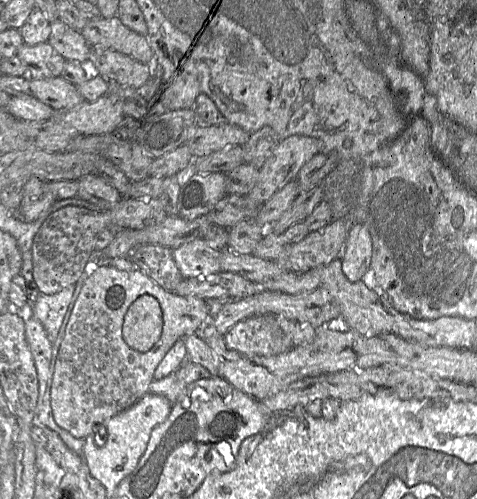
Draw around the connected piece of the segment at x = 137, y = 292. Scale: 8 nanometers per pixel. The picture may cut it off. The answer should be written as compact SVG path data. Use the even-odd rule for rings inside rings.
M96 265L75 302L55 365L51 407L57 425L75 438L85 439L97 425L129 408L148 393L155 379L155 370L167 352L178 340L199 333L210 320L203 299L169 292L139 269L123 271L110 265Z

